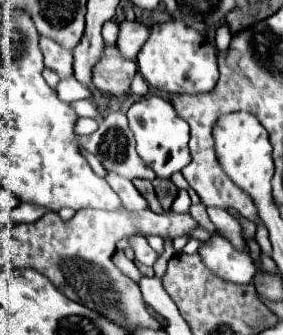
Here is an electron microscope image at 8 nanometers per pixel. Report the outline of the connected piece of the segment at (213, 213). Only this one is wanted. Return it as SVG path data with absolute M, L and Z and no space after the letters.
M207 208L207 212L209 212L209 218L211 218L211 222L215 224L217 232L219 232L221 236L225 236L225 240L229 240L229 242L235 246L235 250L249 252L247 242L245 242L243 234L241 234L239 222L237 222L227 210L221 210L221 208Z

